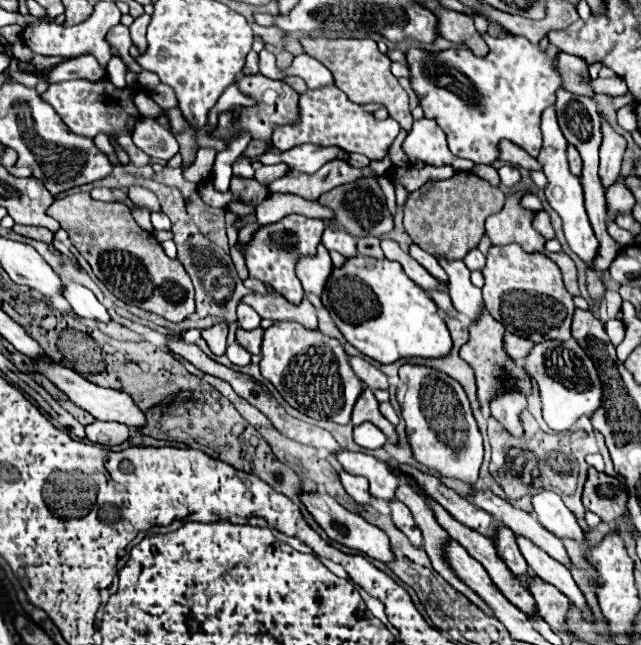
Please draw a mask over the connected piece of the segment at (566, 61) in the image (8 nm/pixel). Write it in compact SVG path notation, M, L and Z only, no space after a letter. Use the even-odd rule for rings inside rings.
M560 53L560 57L558 57L558 71L562 75L562 87L572 91L572 93L580 93L580 95L592 97L590 85L582 83L582 79L580 79L580 73L582 71L588 73L588 69L590 67L584 63L584 59L576 59L574 55Z

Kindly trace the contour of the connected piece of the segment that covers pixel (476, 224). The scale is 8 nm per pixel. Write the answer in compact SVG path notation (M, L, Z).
M456 173L446 181L426 183L410 193L404 205L404 229L420 249L432 255L444 255L446 259L462 259L478 245L484 235L486 217L498 213L504 199L506 197L498 187L492 187L474 173Z

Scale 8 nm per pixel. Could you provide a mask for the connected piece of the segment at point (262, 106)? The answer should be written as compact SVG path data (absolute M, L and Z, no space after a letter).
M248 75L248 77L242 77L238 81L238 87L256 97L258 99L258 105L256 107L246 107L242 109L242 115L238 119L238 123L242 127L246 127L250 133L252 133L252 139L264 139L264 141L270 141L272 139L272 131L276 129L276 125L288 125L288 123L296 123L296 99L298 99L298 93L286 85L284 81L272 81L264 75Z

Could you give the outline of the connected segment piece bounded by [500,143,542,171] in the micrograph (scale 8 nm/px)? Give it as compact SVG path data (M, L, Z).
M500 143L500 159L516 167L524 167L528 171L542 171L542 165L536 163L534 157L530 157L524 149L516 147L514 143Z

